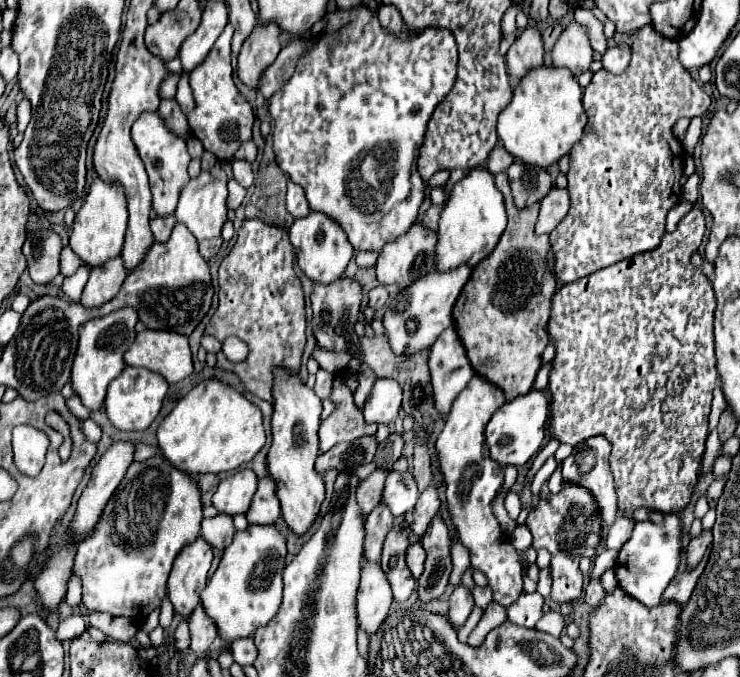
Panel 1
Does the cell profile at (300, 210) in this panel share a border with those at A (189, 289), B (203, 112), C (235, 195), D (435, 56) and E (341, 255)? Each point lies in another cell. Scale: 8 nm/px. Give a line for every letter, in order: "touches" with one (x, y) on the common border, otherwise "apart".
A: apart
B: apart
C: apart
D: touches (303, 190)
E: touches (303, 216)

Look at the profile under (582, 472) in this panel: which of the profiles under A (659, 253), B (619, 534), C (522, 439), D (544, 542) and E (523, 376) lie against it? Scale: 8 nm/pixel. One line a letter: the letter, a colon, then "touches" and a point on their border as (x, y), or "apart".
A: touches (608, 462)
B: touches (609, 527)
C: apart
D: touches (593, 498)
E: apart

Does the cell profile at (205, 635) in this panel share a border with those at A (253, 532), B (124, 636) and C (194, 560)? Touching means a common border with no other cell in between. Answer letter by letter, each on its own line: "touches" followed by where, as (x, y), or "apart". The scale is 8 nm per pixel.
A: touches (210, 617)
B: apart
C: touches (194, 608)

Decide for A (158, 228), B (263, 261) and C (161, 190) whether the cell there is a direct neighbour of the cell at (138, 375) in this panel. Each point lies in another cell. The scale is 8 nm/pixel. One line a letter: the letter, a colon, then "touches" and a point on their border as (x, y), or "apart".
A: apart
B: apart
C: apart

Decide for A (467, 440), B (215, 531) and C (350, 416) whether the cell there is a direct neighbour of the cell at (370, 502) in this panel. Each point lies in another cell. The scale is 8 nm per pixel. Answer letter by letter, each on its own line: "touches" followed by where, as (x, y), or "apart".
A: apart
B: apart
C: apart

